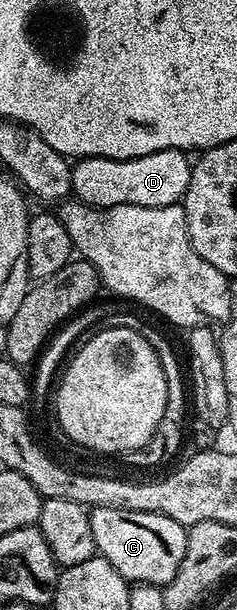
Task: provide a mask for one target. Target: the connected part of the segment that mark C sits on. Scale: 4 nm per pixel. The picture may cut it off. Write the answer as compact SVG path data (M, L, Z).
M93 506L90 510L90 528L94 531L94 544L99 557L114 564L116 571L129 584L163 588L170 580L174 580L174 572L178 572L178 564L182 564L182 556L186 556L188 531L182 524L170 520L170 516L162 516L154 512L126 512L122 508Z

